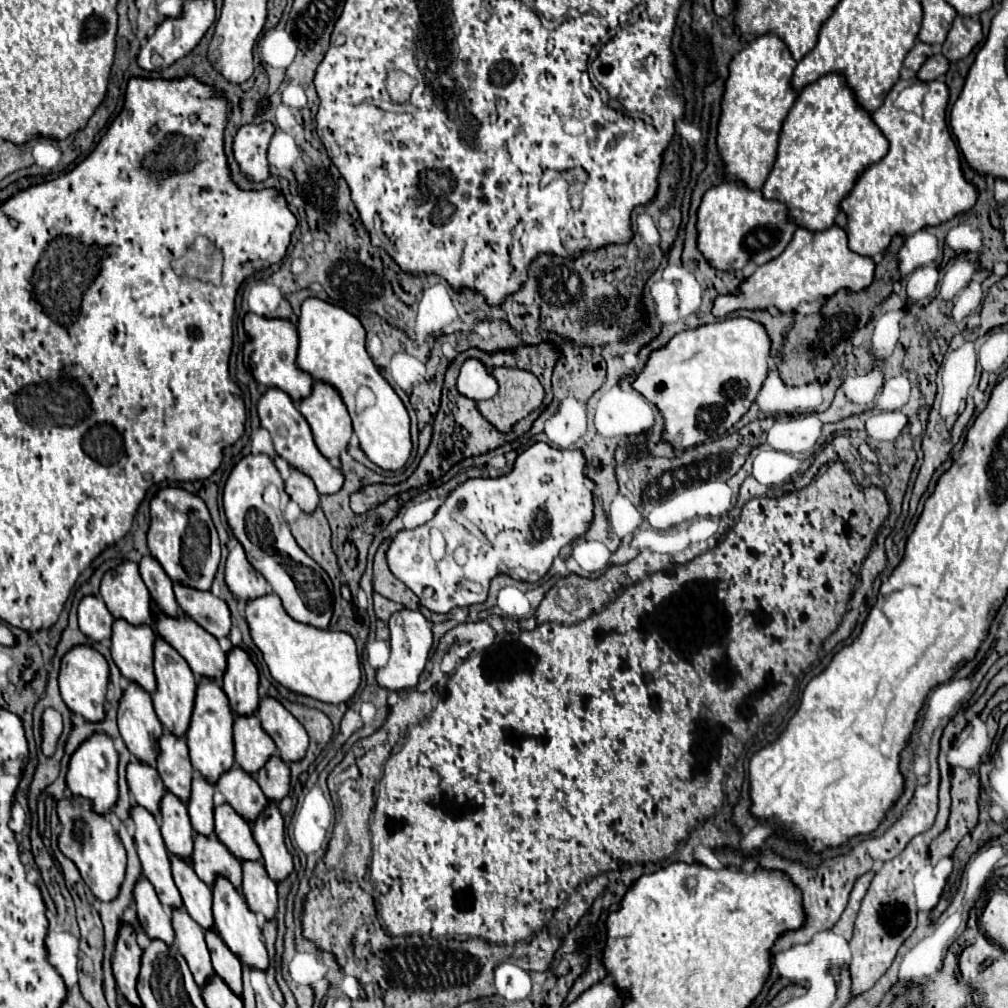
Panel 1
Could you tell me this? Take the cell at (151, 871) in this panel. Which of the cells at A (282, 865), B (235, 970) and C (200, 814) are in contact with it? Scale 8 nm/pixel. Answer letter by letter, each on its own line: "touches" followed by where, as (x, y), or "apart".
A: apart
B: apart
C: apart

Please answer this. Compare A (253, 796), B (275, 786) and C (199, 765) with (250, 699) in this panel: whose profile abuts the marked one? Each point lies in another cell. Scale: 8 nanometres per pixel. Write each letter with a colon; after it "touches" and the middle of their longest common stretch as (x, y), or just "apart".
A: apart
B: apart
C: touches (227, 698)

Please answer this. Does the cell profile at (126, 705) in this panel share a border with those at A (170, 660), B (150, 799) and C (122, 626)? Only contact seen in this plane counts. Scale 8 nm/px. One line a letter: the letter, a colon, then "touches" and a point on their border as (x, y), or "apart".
A: touches (155, 713)
B: touches (143, 761)
C: touches (141, 686)

